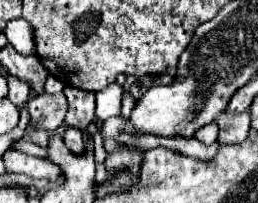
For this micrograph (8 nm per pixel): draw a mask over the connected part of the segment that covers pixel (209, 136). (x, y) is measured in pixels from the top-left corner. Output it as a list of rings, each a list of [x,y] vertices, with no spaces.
[[[210,123],[206,127],[202,127],[202,131],[198,131],[198,135],[194,135],[200,143],[204,145],[212,145],[216,139],[218,139],[218,125],[216,123]]]

